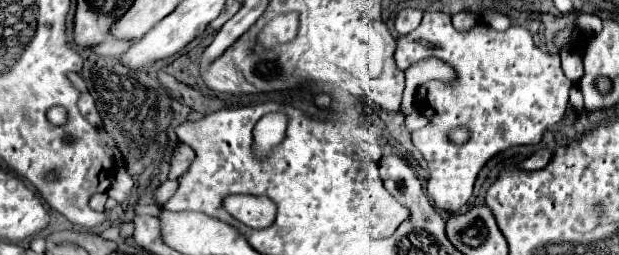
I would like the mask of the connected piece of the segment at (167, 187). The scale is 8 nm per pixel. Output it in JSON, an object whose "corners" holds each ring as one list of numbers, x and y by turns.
{"corners":[[167,179,157,191,155,191,155,199,157,199,157,205,163,205,175,191,177,191,177,185,179,185,179,181,171,181,171,179]]}

